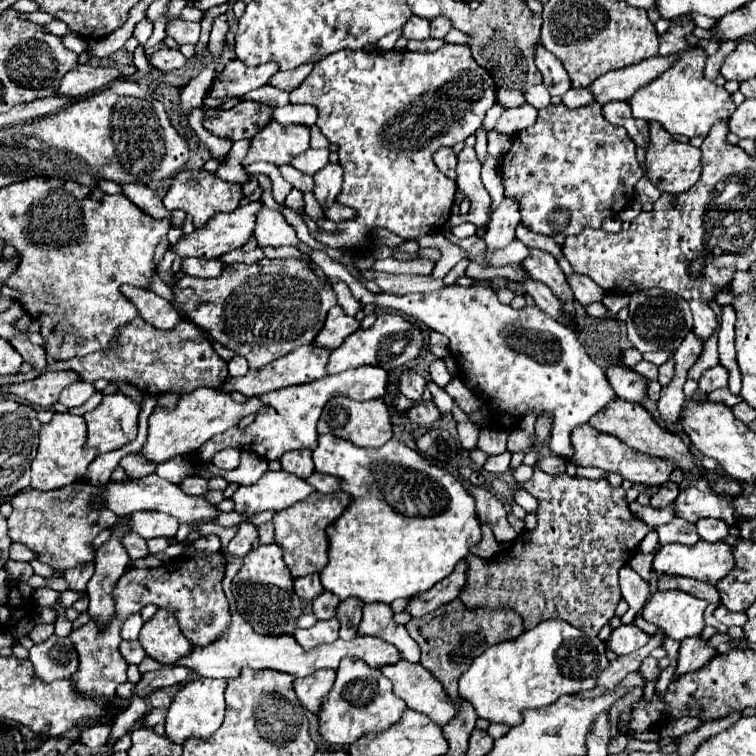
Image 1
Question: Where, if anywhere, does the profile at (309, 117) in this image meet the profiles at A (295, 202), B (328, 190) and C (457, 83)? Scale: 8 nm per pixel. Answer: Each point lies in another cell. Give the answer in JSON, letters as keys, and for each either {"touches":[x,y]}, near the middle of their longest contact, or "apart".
{"A":"apart","B":"apart","C":{"touches":[309,104]}}

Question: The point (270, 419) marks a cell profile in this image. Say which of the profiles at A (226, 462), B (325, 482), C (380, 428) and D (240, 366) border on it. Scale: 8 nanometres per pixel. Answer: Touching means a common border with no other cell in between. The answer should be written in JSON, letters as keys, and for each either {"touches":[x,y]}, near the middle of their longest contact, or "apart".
{"A":{"touches":[223,449]},"B":"apart","C":{"touches":[343,396]},"D":"apart"}

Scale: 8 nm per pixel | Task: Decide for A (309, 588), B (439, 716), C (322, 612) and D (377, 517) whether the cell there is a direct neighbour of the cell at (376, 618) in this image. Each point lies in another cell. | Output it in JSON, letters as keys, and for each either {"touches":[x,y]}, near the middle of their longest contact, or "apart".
{"A":"apart","B":{"touches":[409,661]},"C":"apart","D":{"touches":[378,601]}}

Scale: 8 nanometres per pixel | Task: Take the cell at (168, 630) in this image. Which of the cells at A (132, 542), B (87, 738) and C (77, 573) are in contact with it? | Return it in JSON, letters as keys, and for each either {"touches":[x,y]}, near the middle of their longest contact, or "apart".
{"A":"apart","B":"apart","C":"apart"}

